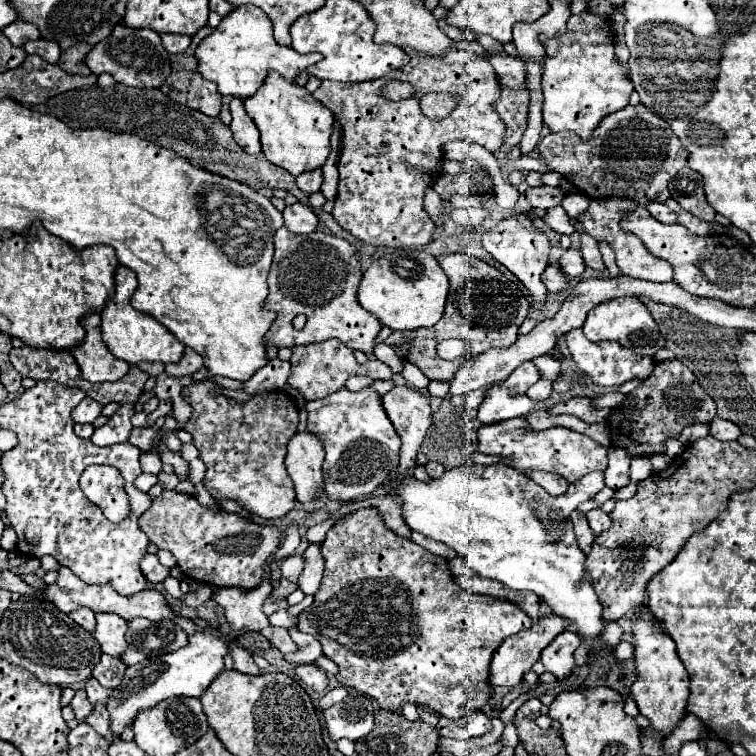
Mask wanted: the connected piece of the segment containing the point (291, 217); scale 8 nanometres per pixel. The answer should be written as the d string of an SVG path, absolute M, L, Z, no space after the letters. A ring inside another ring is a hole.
M295 202L293 206L287 206L283 210L285 228L289 228L293 234L309 234L317 228L317 216L315 212L301 202Z

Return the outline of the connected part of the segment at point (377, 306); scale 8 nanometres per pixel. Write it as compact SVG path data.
M405 248L395 250L375 260L363 274L357 298L359 304L375 314L391 330L417 330L423 326L435 326L445 310L449 294L449 278L439 268L435 256L425 250Z

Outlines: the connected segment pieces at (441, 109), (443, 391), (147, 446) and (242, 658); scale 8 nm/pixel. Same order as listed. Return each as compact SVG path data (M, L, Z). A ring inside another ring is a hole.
M425 94L421 98L421 110L425 116L449 116L455 108L451 94Z
M431 382L427 386L427 392L429 396L435 396L435 398L445 398L449 394L449 382Z
M165 416L157 418L157 422L155 422L153 426L147 426L147 428L133 428L129 442L131 442L133 446L137 446L141 452L151 450L153 442L155 442L155 434L163 428L165 419Z
M233 644L233 646L231 646L231 658L233 658L233 662L235 662L235 670L237 670L237 672L251 674L251 676L257 676L257 674L259 674L259 668L257 668L257 664L253 662L253 656L251 656L245 648Z

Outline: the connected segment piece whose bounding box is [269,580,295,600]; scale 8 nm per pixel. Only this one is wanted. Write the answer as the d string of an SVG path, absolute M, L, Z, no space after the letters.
M281 580L281 586L275 588L275 590L269 594L269 598L271 598L271 600L281 600L281 598L287 598L293 590L295 590L295 584L289 584L287 580Z

